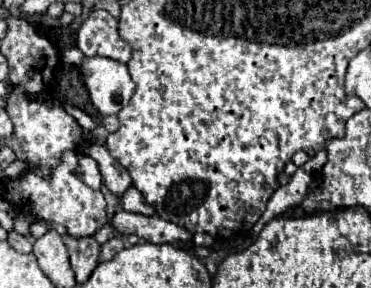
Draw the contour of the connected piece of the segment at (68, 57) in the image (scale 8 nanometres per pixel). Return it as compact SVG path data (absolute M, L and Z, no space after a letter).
M76 46L66 48L66 50L60 52L60 60L62 60L64 64L80 64L84 58L86 58L86 56L84 56Z

